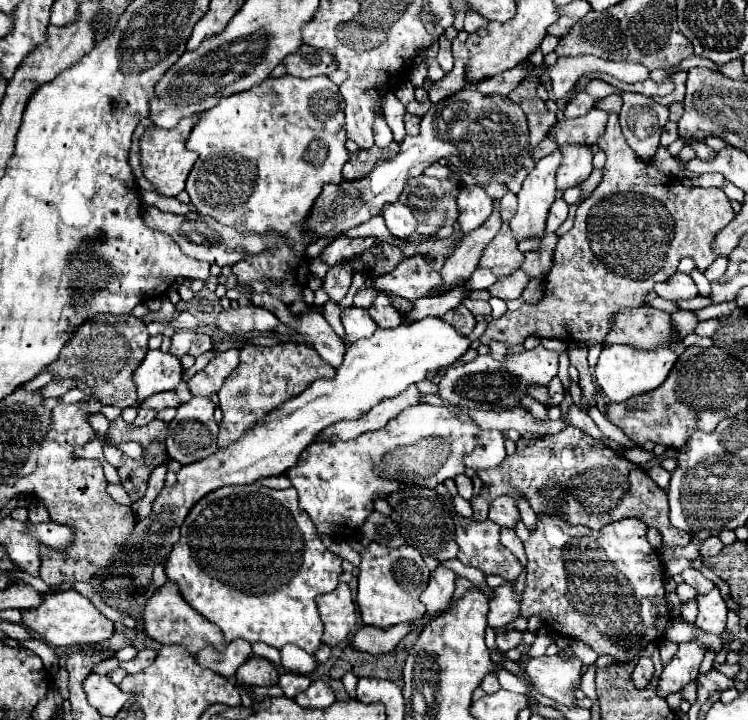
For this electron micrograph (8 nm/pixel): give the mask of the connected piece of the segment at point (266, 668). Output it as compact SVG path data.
M250 657L236 671L238 685L246 685L246 687L266 685L268 687L268 685L276 685L276 681L278 681L278 669L262 657Z

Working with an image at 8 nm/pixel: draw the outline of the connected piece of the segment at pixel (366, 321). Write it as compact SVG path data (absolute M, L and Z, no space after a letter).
M354 305L342 311L342 325L346 329L348 343L354 343L362 337L370 337L376 331L376 323L370 319L368 309L354 307Z

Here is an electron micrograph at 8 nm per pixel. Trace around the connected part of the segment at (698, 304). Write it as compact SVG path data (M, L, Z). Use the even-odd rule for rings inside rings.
M700 295L696 296L694 299L680 300L676 302L678 308L690 311L696 311L711 304L712 302L709 297L703 297Z

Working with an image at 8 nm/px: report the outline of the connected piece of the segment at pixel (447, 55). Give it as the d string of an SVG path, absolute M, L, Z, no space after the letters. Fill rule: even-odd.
M440 35L440 53L438 53L438 63L440 63L440 67L448 73L450 69L452 69L452 65L454 65L454 59L452 59L452 53L450 53L450 41L448 41L448 37L446 35Z

